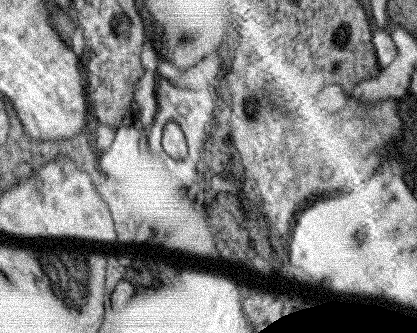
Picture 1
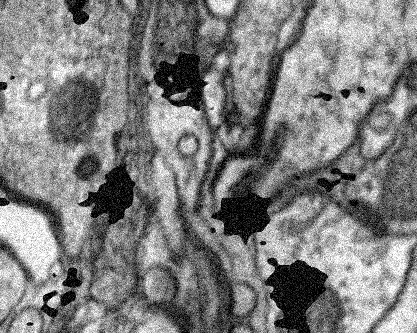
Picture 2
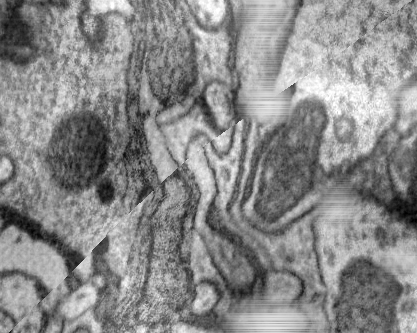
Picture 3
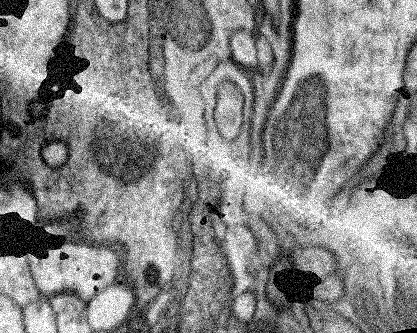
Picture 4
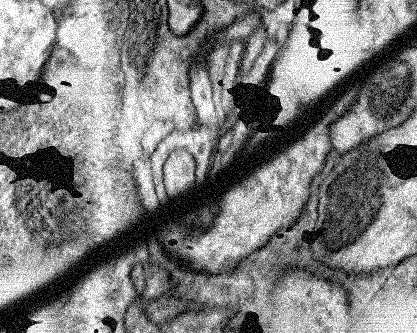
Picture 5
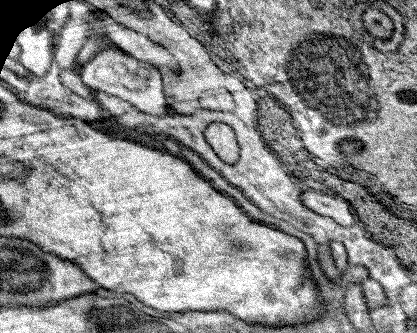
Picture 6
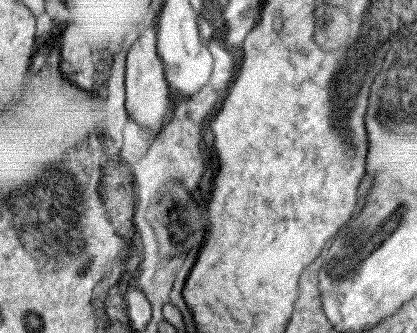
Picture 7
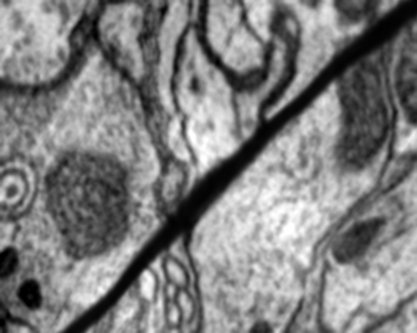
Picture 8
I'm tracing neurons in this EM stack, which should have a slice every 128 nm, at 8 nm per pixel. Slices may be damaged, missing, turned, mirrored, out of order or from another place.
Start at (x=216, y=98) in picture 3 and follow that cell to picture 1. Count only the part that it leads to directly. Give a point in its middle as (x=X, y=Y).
(x=144, y=93)

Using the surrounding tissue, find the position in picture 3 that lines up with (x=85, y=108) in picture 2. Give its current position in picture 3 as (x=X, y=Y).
(x=95, y=133)

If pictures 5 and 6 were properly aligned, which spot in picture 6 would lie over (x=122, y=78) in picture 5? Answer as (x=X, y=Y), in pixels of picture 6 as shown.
(x=203, y=45)

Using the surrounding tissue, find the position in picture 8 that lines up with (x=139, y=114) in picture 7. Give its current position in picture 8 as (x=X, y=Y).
(x=189, y=102)

